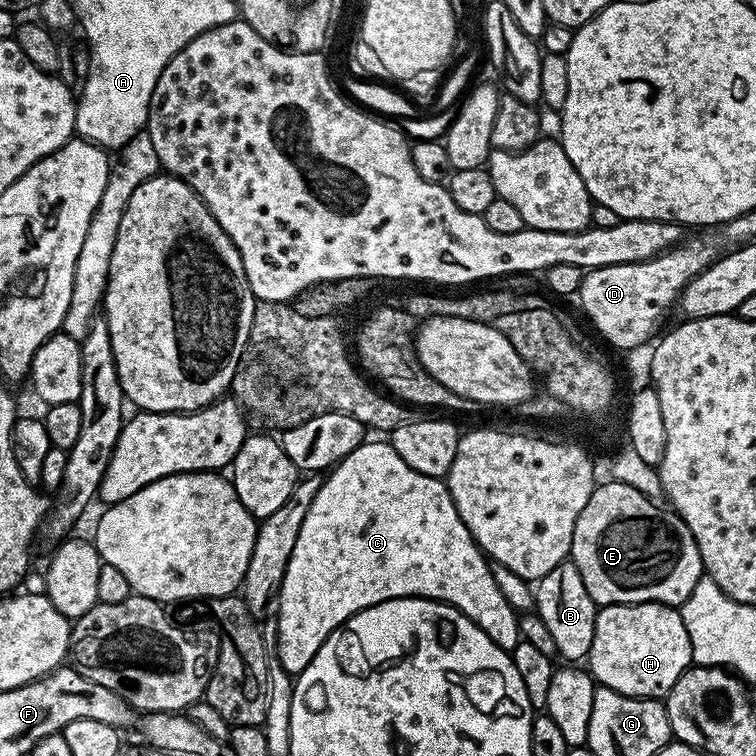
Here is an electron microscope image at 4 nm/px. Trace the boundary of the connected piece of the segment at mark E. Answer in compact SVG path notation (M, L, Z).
M622 482L597 484L586 502L586 510L578 514L572 535L570 562L582 574L586 590L597 606L605 604L670 604L679 606L694 594L700 577L705 575L702 554L694 542L694 534L675 511L663 512L657 501Z

